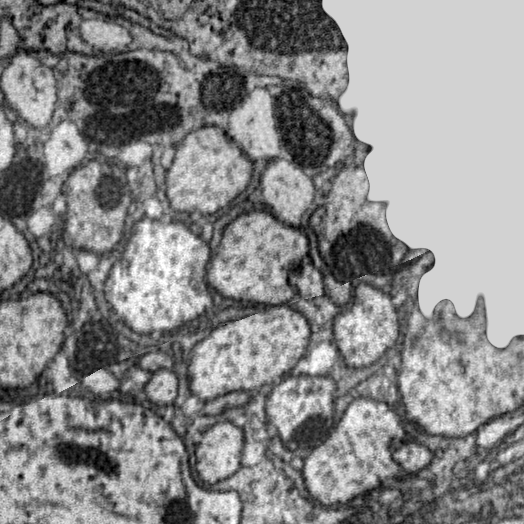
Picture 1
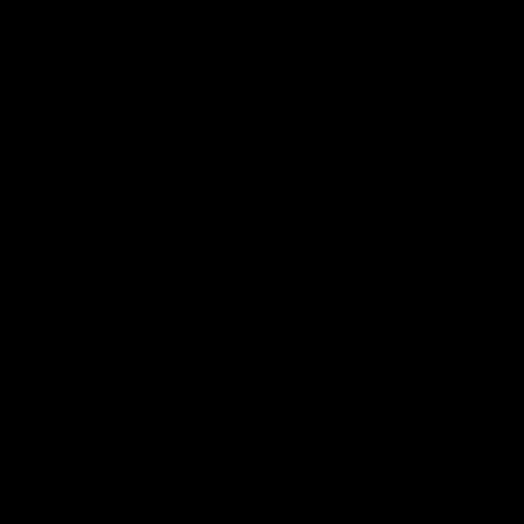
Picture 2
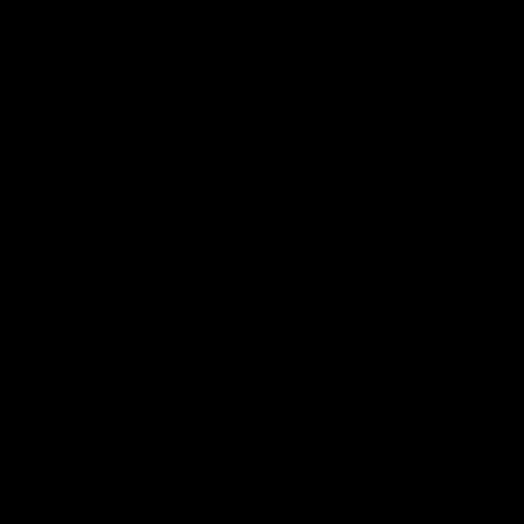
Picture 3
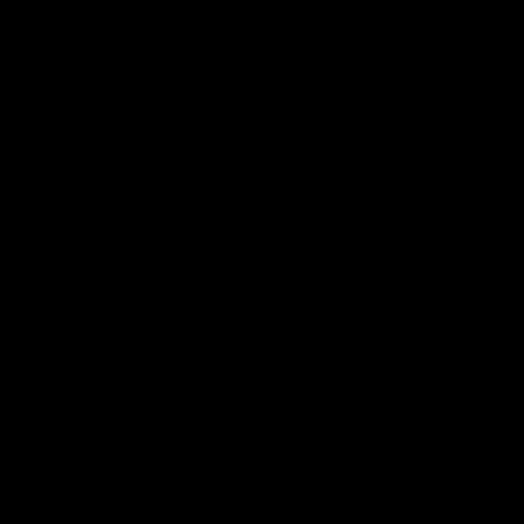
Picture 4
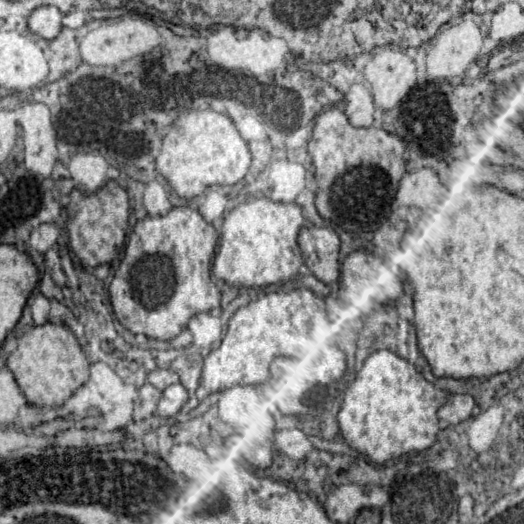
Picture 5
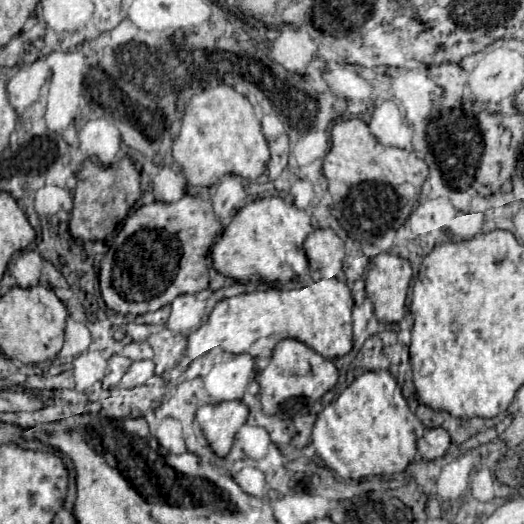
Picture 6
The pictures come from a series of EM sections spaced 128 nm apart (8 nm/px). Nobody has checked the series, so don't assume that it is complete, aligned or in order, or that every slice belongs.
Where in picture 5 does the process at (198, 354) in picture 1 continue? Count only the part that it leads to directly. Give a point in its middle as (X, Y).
(259, 332)

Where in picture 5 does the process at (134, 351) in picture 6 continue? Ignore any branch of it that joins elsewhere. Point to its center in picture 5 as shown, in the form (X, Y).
(161, 379)

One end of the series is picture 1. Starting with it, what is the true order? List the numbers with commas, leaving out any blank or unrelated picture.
1, 5, 6

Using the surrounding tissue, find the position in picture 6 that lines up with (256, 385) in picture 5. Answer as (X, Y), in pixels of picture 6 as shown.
(254, 365)

